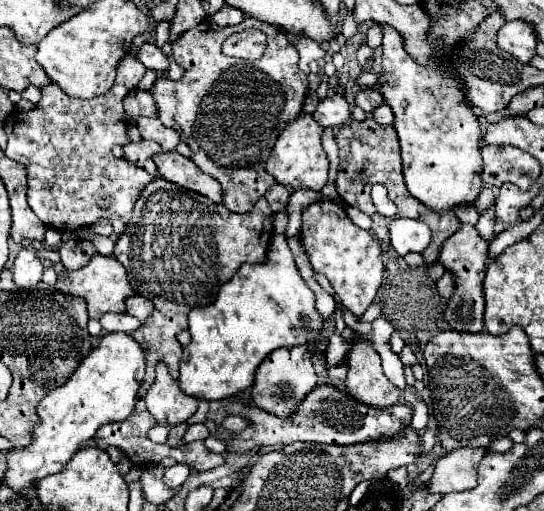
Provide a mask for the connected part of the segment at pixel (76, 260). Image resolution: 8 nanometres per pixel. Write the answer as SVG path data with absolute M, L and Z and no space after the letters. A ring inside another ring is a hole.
M67 240L59 246L61 262L69 270L77 270L85 266L93 254L95 254L95 248L87 240Z

